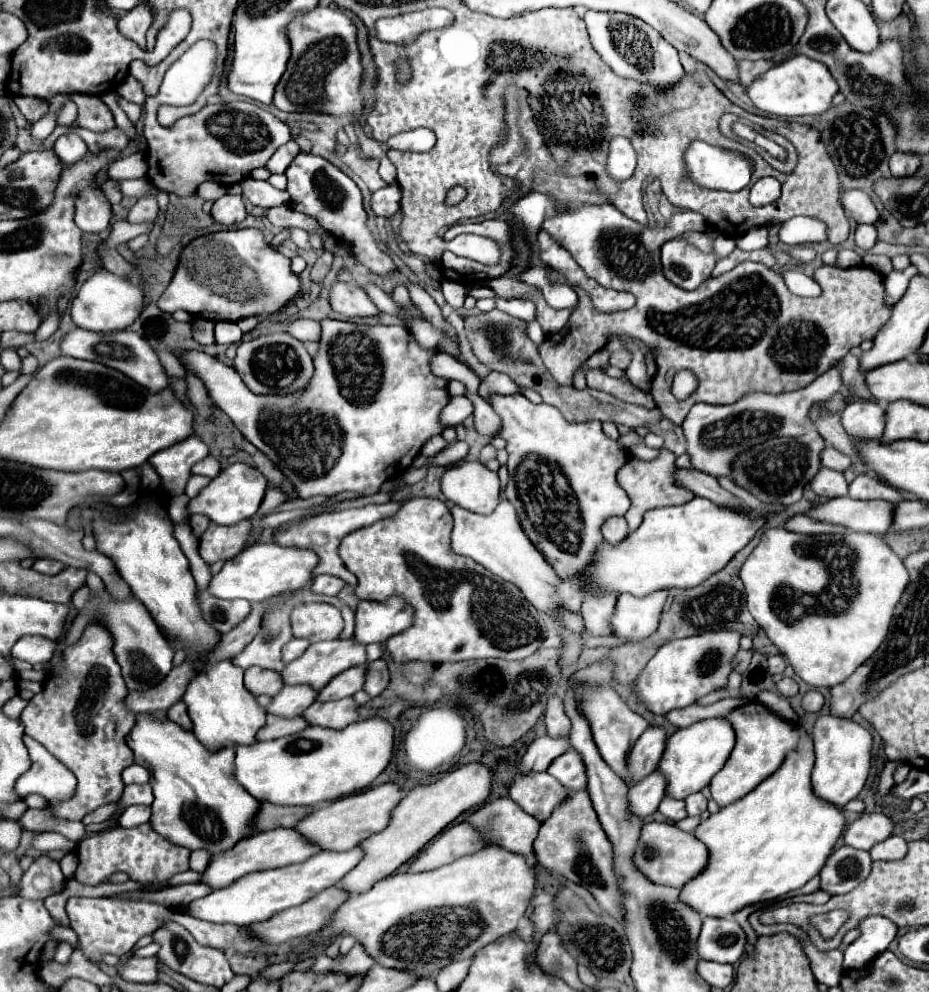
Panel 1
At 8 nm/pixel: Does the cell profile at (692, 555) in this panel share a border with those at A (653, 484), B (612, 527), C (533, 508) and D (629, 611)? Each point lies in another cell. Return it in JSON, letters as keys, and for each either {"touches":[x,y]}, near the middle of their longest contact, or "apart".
{"A":{"touches":[658,507]},"B":{"touches":[620,541]},"C":{"touches":[590,565]},"D":{"touches":[644,595]}}

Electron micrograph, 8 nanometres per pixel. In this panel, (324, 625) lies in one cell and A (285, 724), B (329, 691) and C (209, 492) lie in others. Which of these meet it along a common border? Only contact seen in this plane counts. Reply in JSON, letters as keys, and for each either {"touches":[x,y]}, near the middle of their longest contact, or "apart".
{"A":"apart","B":"apart","C":"apart"}

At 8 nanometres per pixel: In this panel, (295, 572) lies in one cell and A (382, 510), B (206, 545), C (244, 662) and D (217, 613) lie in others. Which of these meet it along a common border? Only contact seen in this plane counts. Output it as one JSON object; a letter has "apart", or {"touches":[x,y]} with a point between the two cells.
{"A":{"touches":[302,548]},"B":{"touches":[235,556]},"C":{"touches":[295,590]},"D":{"touches":[228,599]}}

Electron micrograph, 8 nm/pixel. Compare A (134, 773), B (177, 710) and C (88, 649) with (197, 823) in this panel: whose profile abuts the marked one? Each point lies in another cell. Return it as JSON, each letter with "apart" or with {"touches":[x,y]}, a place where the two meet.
{"A":{"touches":[146,768]},"B":{"touches":[177,724]},"C":{"touches":[127,742]}}

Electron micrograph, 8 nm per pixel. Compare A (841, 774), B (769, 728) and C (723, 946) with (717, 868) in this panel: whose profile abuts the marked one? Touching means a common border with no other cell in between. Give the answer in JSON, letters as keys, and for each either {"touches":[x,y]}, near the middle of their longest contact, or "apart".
{"A":{"touches":[811,780]},"B":{"touches":[767,776]},"C":{"touches":[716,917]}}

